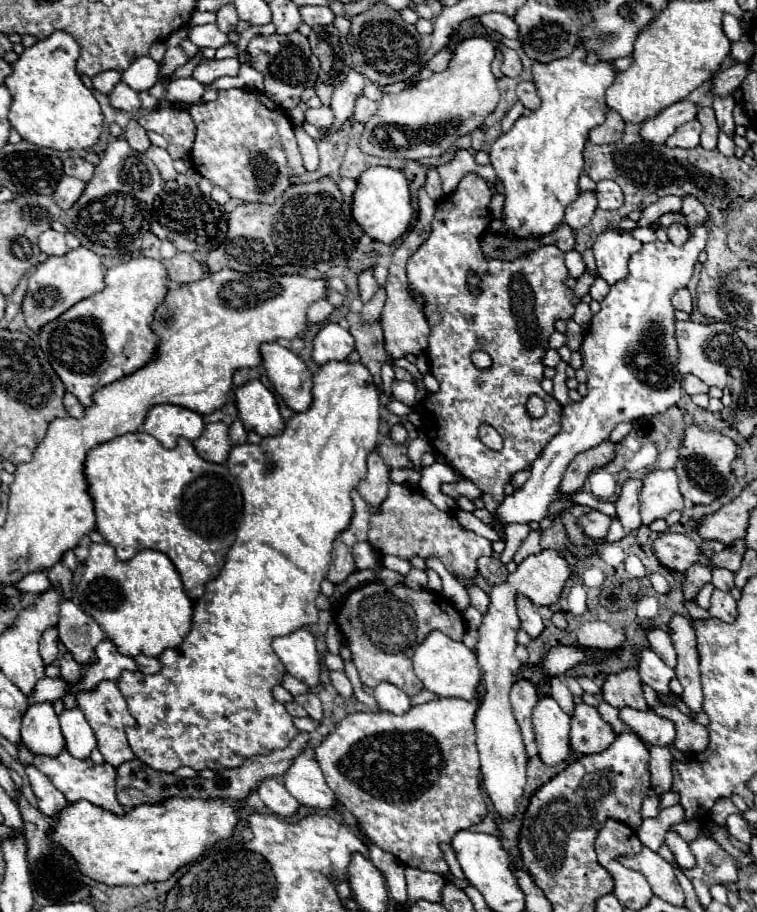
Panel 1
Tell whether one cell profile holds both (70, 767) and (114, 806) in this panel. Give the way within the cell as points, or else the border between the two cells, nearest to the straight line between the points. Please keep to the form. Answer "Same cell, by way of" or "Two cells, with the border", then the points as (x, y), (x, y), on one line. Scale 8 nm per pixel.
Same cell, by way of (76, 773), (93, 784)

